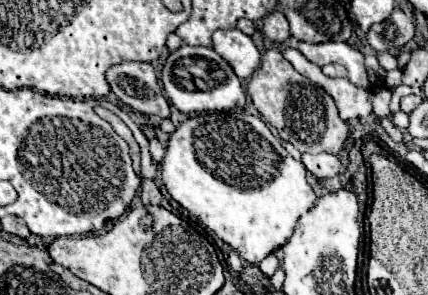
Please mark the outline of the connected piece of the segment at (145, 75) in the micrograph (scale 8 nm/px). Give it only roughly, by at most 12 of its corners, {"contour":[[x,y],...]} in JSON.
{"contour":[[150,62],[106,70],[112,92],[142,114],[170,116]]}

